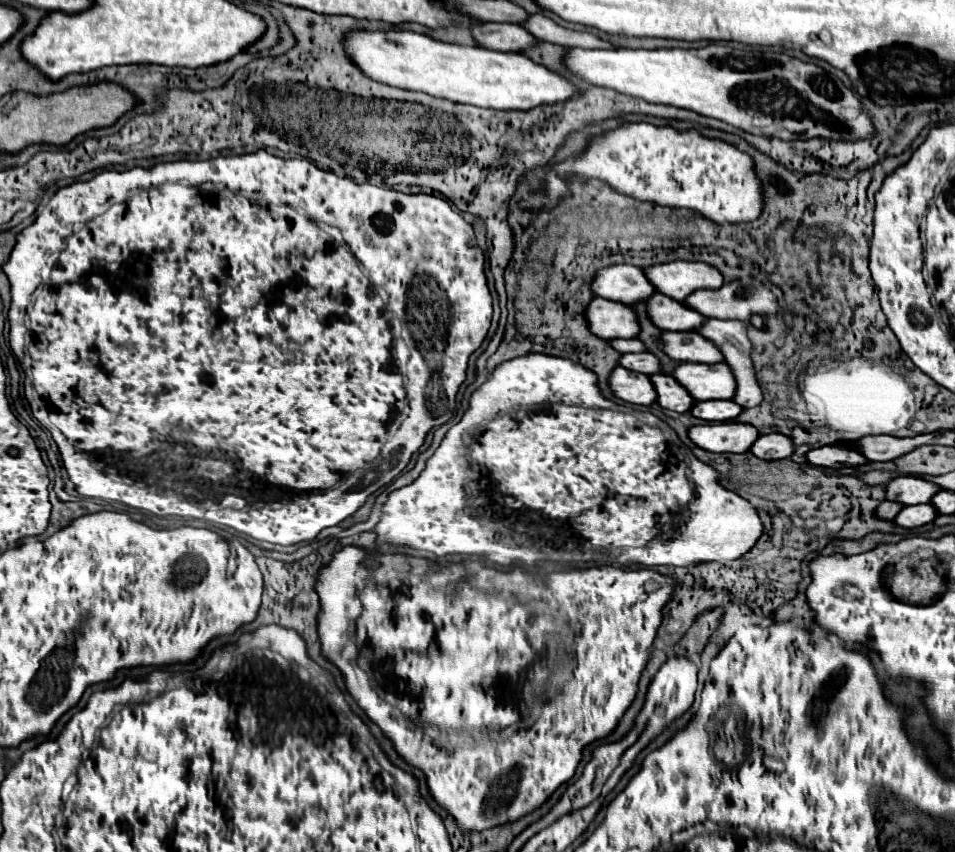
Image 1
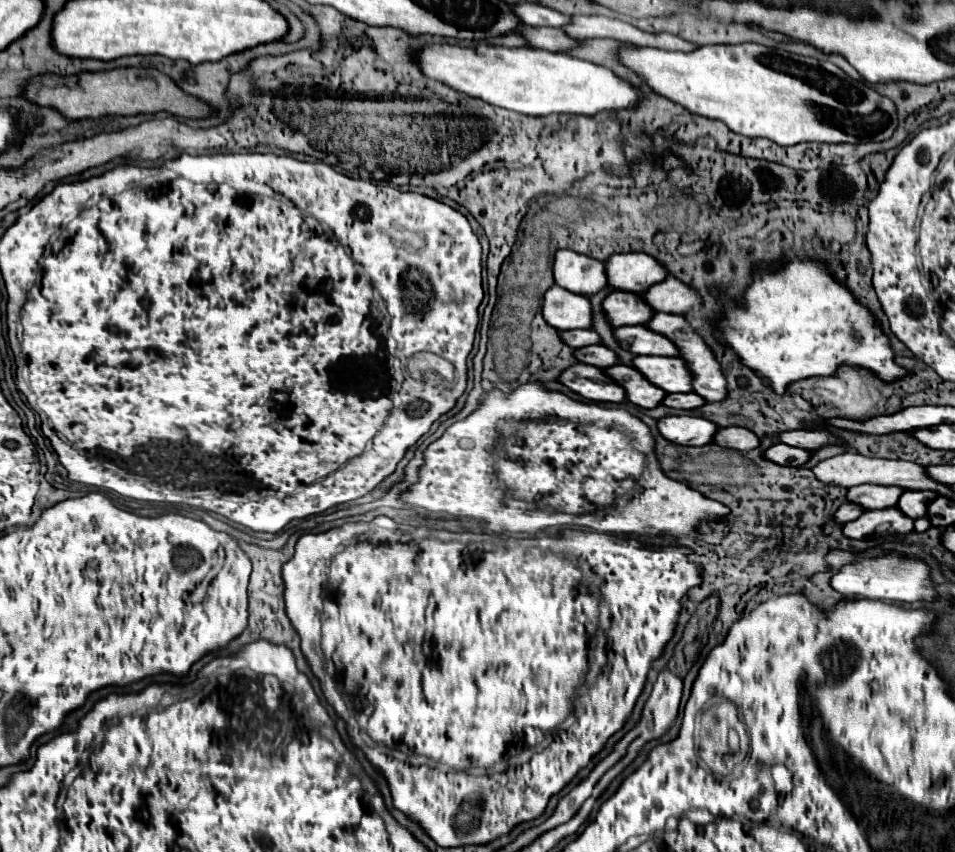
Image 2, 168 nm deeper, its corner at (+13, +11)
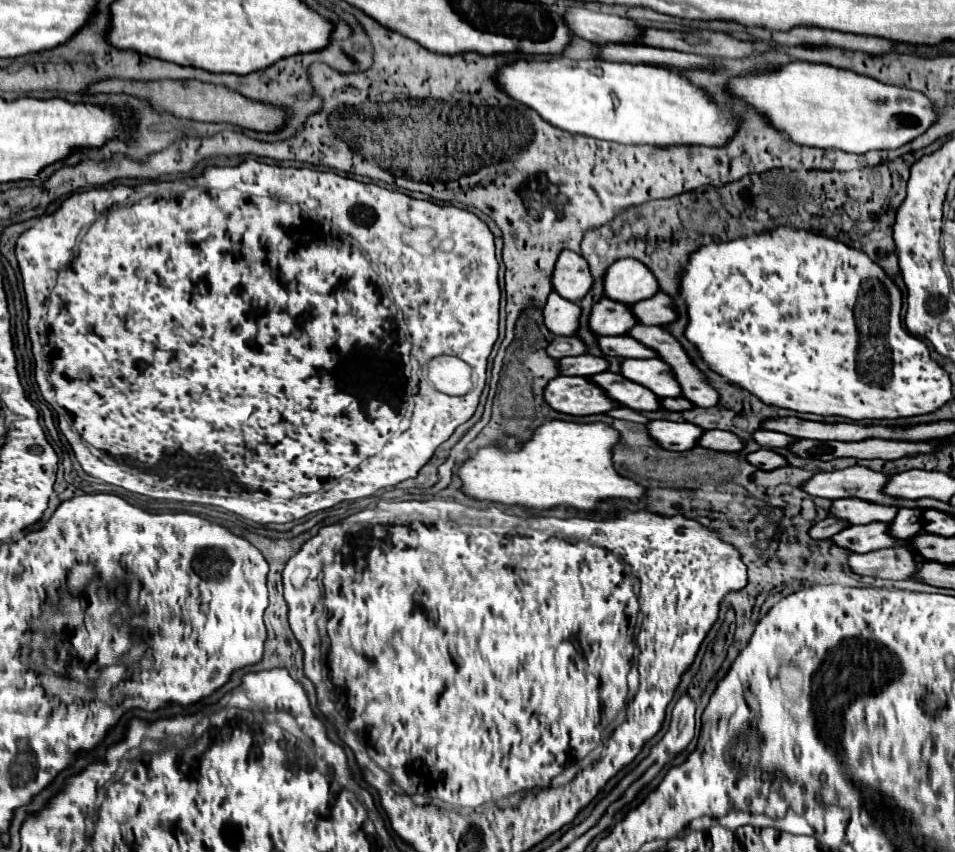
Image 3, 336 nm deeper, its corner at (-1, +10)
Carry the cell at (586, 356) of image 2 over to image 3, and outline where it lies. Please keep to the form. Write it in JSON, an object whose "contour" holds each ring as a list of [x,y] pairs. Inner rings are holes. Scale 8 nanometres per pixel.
{"contour":[[[568,356],[560,360],[560,374],[564,376],[594,376],[608,368],[608,360],[604,356]]]}

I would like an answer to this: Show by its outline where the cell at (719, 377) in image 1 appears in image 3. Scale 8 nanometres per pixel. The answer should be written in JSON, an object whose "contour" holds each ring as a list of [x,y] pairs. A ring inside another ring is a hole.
{"contour":[[[660,358],[624,360],[620,372],[632,382],[640,382],[642,386],[648,386],[658,398],[682,396],[682,388],[678,384],[672,368]]]}

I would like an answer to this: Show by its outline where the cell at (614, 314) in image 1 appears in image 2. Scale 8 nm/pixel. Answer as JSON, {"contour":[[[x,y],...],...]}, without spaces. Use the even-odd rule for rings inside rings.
{"contour":[[[554,285],[544,295],[542,317],[550,327],[558,331],[566,329],[590,329],[592,311],[590,301],[582,295],[568,293],[566,289]]]}

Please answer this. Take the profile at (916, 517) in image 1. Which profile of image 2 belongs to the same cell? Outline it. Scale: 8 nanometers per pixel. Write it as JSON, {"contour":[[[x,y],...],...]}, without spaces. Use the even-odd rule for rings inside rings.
{"contour":[[[898,507],[880,509],[880,511],[864,511],[862,517],[850,521],[842,527],[842,533],[852,539],[864,537],[884,537],[884,535],[908,535],[914,529],[914,521],[906,517]]]}

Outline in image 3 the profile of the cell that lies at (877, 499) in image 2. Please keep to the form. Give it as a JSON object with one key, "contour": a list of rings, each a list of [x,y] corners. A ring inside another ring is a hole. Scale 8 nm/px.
{"contour":[[[840,498],[832,504],[832,516],[844,518],[850,524],[868,524],[868,522],[892,522],[896,518],[896,506],[884,506],[876,502],[866,502],[862,498]]]}

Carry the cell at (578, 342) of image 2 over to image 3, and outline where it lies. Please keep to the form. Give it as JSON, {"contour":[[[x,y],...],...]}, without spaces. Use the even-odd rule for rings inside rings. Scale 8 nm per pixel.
{"contour":[[[556,336],[550,346],[546,348],[546,352],[552,356],[552,358],[564,358],[564,356],[580,356],[580,354],[586,354],[588,352],[588,346],[582,338],[578,336]]]}

